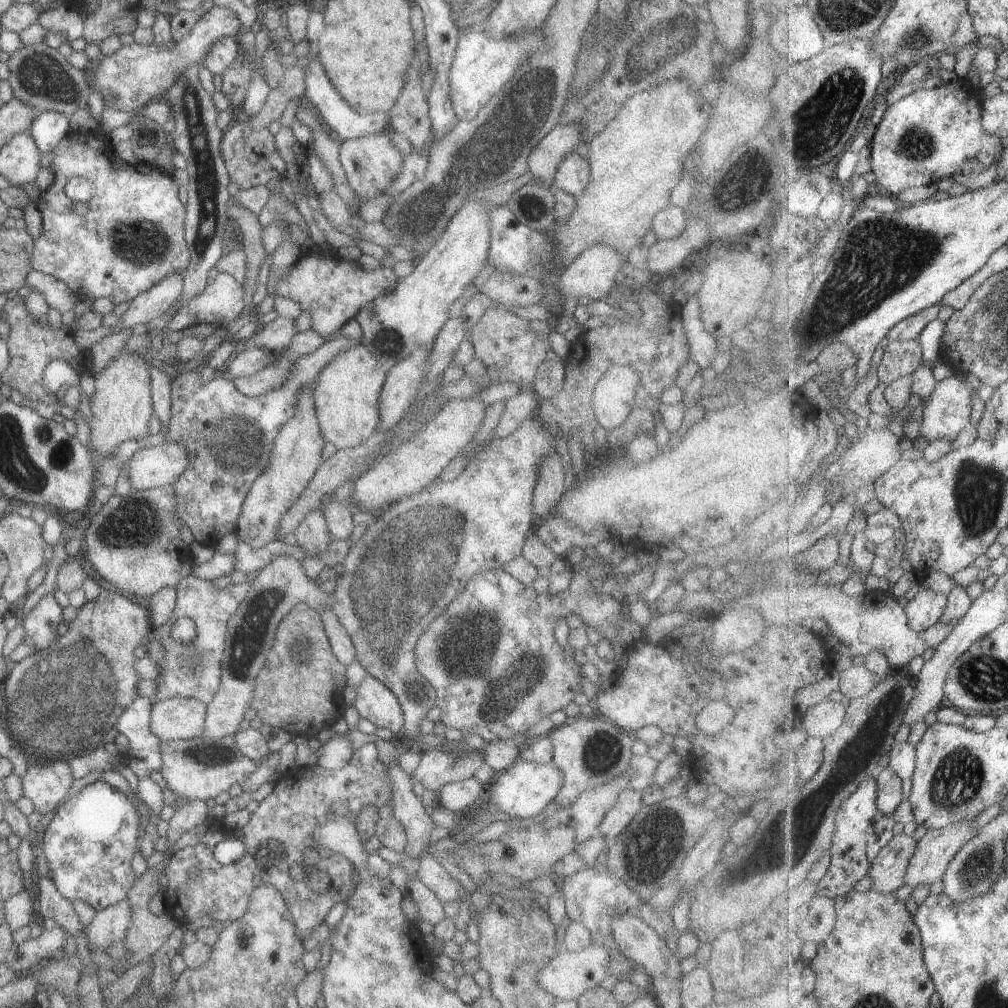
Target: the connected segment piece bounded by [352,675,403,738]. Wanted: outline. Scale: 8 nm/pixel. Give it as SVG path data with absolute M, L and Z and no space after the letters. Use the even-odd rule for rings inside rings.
M365 675L355 689L353 705L359 718L368 720L377 729L387 729L397 738L402 730L402 710L394 694L375 677Z

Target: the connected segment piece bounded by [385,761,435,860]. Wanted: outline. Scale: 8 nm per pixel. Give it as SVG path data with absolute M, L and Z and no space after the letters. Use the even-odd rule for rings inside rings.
M396 764L385 766L386 776L392 786L392 817L402 824L406 845L403 852L410 859L420 858L425 852L431 851L429 834L435 826L429 815L425 813L425 805L420 797L411 791L413 780Z

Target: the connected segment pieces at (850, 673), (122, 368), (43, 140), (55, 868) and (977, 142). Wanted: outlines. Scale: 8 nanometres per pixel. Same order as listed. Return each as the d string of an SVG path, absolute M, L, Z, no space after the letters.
M853 665L840 674L839 695L858 699L869 694L887 676L871 672L865 665Z
M124 347L115 360L109 362L101 372L93 375L94 391L89 399L91 416L87 420L90 431L86 448L92 458L94 472L97 462L103 457L111 456L117 445L120 445L126 440L137 440L146 437L149 434L147 431L147 422L149 422L152 414L152 400L150 397L148 368L149 363L152 362L153 360L142 357L135 352L130 352Z
M55 111L40 112L28 126L29 134L41 153L49 152L70 131L66 115Z
M93 781L52 811L41 849L51 882L67 900L83 901L96 911L126 898L136 877L130 867L139 838L134 800L104 781Z
M948 76L945 84L932 89L921 85L910 95L887 107L882 121L876 126L870 148L871 175L888 195L897 196L911 186L935 184L941 178L949 178L955 174L979 175L997 164L1007 145L1001 137L990 135L984 129L984 110L979 93L979 88L970 85L966 78Z

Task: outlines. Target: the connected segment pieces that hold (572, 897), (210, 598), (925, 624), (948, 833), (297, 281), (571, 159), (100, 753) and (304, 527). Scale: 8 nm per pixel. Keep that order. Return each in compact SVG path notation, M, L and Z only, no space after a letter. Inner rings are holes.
M587 867L583 871L577 871L567 876L565 880L561 878L557 888L563 890L561 895L567 918L571 921L580 922L589 931L590 942L593 945L603 945L609 950L610 959L606 966L606 974L619 980L636 971L634 962L618 951L610 933L610 924L614 917L633 911L641 904L635 892L631 892L619 878L611 876L609 872L603 872L603 868L599 868L599 872L597 872L597 867Z
M189 574L186 577L183 577L176 585L173 586L173 588L175 588L177 596L171 617L161 626L152 628L154 638L157 638L157 640L161 643L164 653L162 659L157 664L158 673L154 680L156 682L156 691L149 700L151 704L153 704L157 701L162 701L163 699L185 697L198 700L203 704L209 704L209 701L212 699L214 692L217 690L220 681L220 658L222 657L222 650L224 647L226 620L245 598L249 584L245 581L244 583L239 584L229 583L224 588L216 588L210 583L210 581L198 579L197 577ZM179 617L187 617L188 619L191 619L191 622L194 624L195 634L191 639L189 648L179 648L179 641L173 641L169 634L172 622Z
M921 589L913 599L907 602L905 610L907 620L913 630L928 631L940 622L948 605L948 596L931 589Z
M963 820L951 823L942 829L928 829L921 840L916 843L916 849L912 854L904 878L905 885L907 884L914 889L917 886L933 886L935 882L943 881L949 863L955 858L958 850L961 850L980 831L979 827L974 826L974 821Z
M323 245L307 250L285 270L281 278L277 280L274 286L272 297L283 297L299 304L304 313L308 313L309 326L316 335L326 339L328 336L338 334L339 329L349 318L354 318L361 307L364 307L370 300L384 295L394 289L398 277L388 268L380 265L375 269L363 269L355 262L355 256L352 252L340 252L329 250L329 256L323 256Z
M571 151L556 166L555 176L548 184L576 197L585 188L589 176L586 159Z
M103 746L95 748L95 750L90 749L89 752L82 755L74 756L73 760L68 762L68 765L70 766L70 773L73 779L81 778L87 773L94 772L94 770L100 772L113 770L127 780L133 794L136 792L134 788L138 783L138 778L131 772L129 767L125 766L121 759L107 753Z
M319 510L307 513L292 533L296 538L295 546L302 548L305 558L320 555L333 539Z

